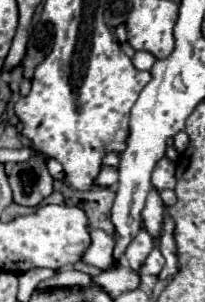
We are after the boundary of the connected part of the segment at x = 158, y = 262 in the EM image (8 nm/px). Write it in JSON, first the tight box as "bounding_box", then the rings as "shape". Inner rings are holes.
{"bounding_box":[140,248,164,274],"shape":[[[154,248],[152,252],[150,252],[150,256],[144,260],[144,264],[140,266],[140,274],[158,274],[160,270],[162,270],[162,266],[164,266],[164,256],[160,254],[160,250],[158,248]]]}

